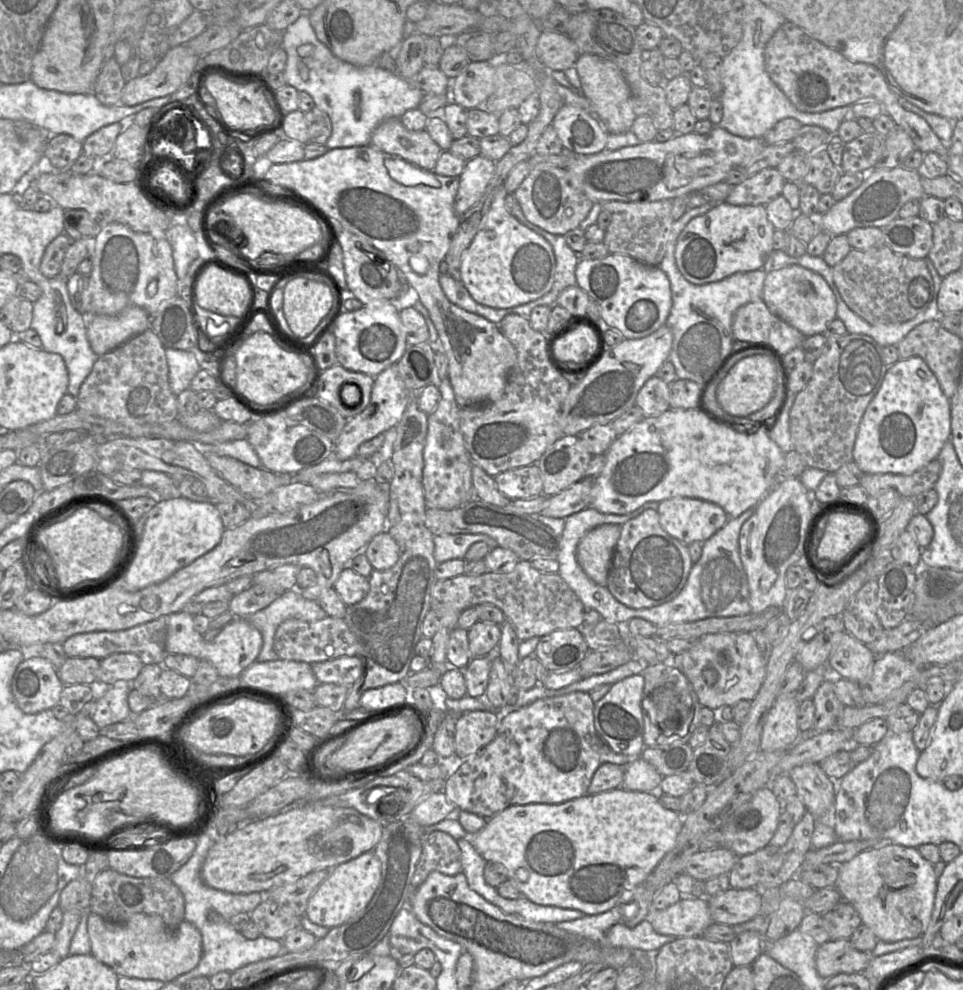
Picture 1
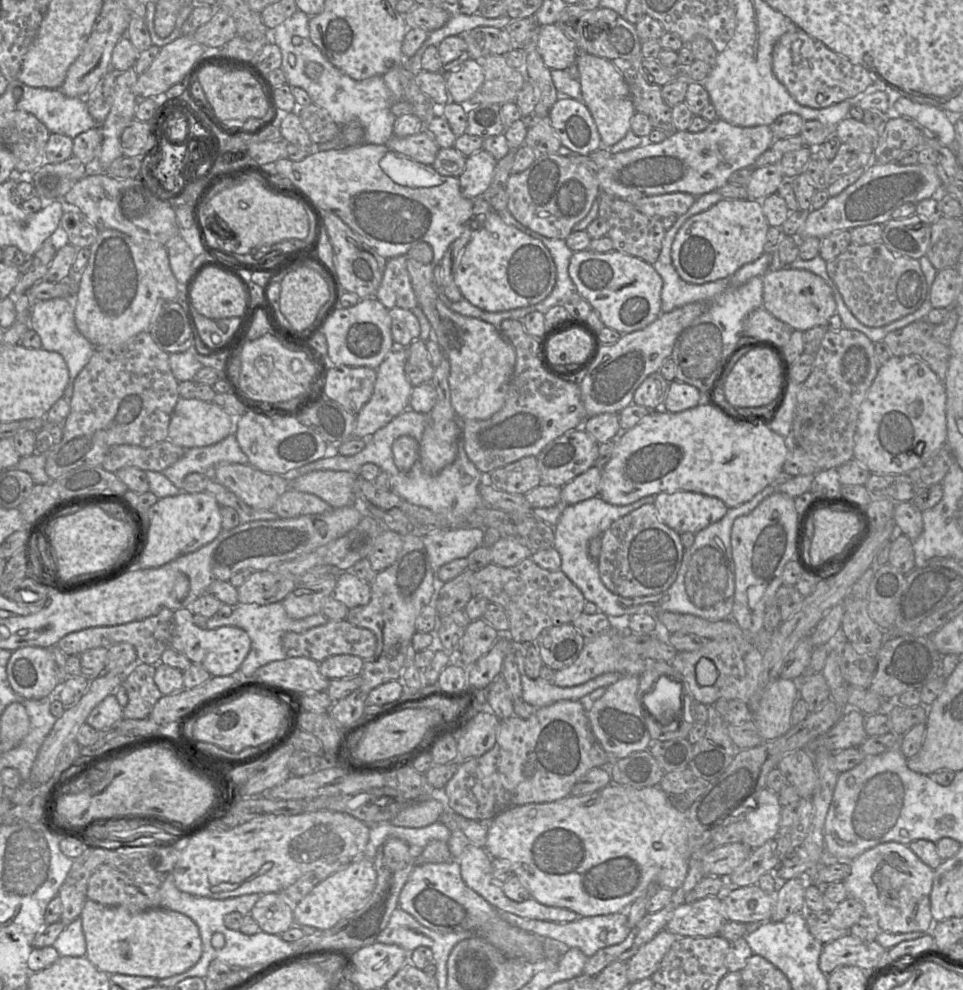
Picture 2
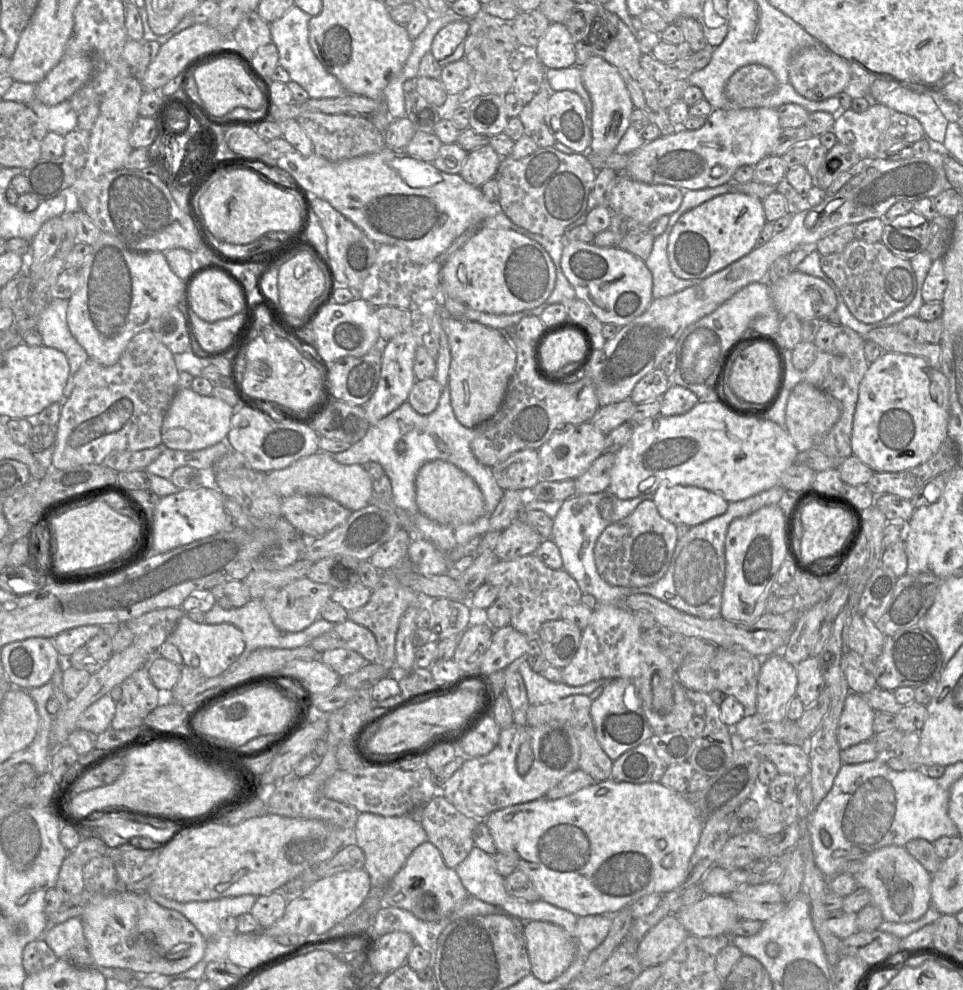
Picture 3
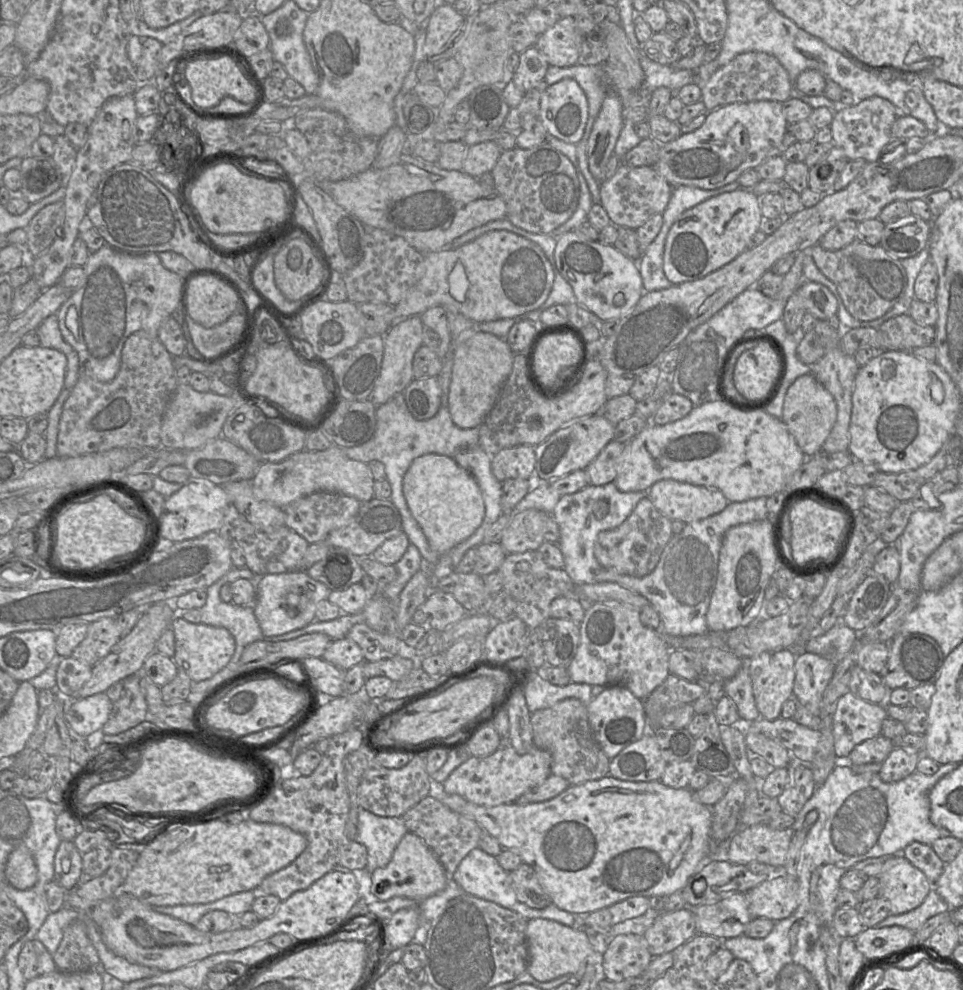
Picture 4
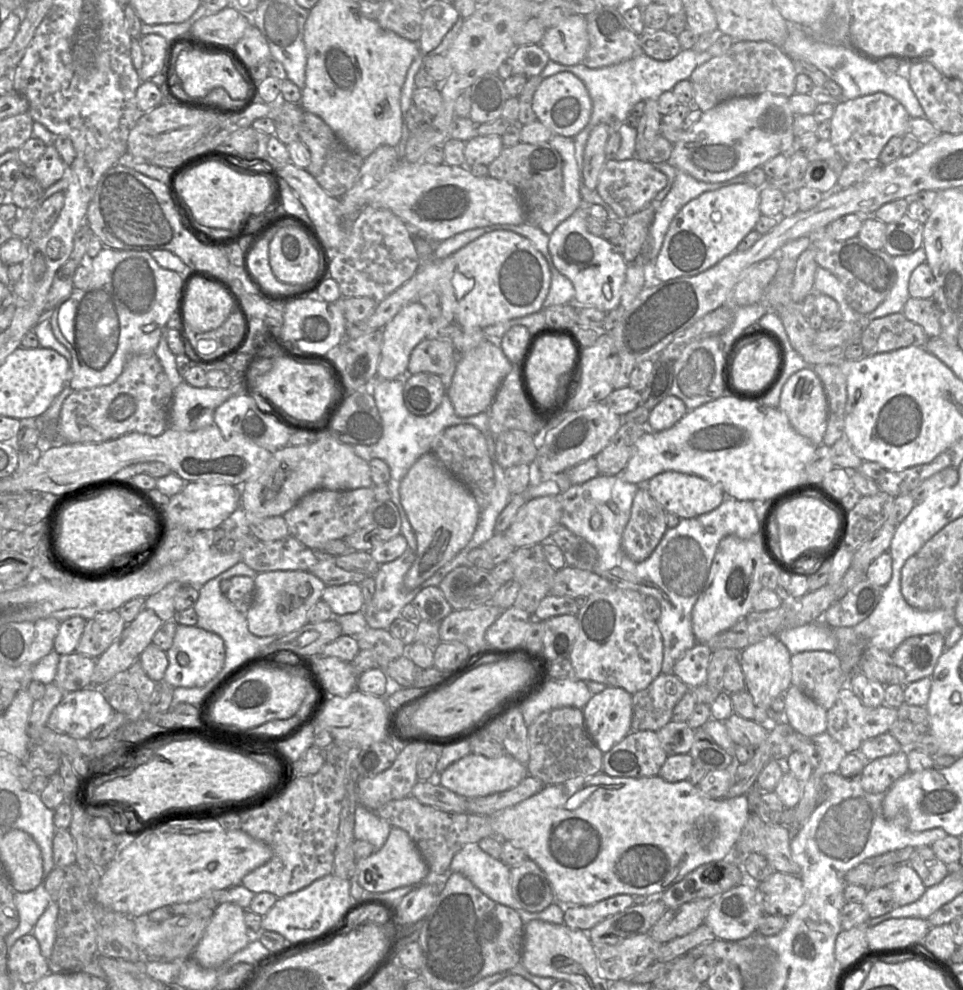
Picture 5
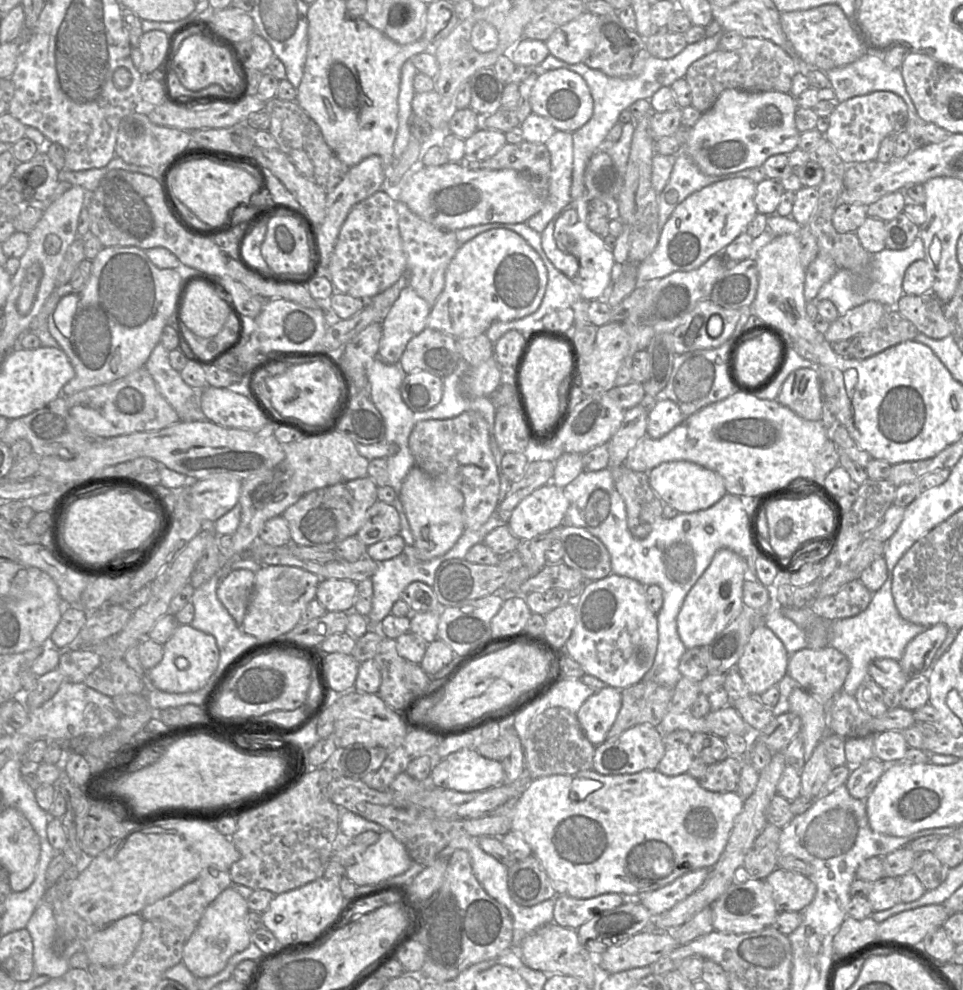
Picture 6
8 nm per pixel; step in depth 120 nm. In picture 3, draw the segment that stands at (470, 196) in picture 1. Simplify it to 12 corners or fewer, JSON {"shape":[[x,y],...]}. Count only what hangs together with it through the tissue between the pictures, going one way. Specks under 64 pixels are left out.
{"shape":[[490,144],[468,152],[459,174],[481,187],[501,159]]}

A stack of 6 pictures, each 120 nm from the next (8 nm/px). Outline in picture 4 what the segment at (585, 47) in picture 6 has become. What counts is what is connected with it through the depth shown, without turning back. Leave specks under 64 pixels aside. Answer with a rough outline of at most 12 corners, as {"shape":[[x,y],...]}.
{"shape":[[574,17],[560,18],[535,44],[551,66],[578,64]]}

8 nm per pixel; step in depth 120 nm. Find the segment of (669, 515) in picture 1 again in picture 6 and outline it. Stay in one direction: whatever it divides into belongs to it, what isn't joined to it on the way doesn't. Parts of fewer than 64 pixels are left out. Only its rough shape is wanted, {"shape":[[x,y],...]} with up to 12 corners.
{"shape":[[689,461],[648,472],[663,504],[704,510],[727,492],[716,472]]}

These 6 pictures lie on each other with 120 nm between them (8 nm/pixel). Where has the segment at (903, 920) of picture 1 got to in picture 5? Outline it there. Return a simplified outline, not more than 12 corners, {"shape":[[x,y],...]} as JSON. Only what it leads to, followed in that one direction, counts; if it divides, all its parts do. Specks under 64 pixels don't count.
{"shape":[[908,863],[897,866],[889,887],[897,906],[917,901],[927,889]]}

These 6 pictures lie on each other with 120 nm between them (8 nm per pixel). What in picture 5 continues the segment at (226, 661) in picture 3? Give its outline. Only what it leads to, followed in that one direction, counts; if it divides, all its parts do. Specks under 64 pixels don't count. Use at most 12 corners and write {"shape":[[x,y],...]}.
{"shape":[[177,625],[163,682],[203,687],[222,670],[223,639]]}

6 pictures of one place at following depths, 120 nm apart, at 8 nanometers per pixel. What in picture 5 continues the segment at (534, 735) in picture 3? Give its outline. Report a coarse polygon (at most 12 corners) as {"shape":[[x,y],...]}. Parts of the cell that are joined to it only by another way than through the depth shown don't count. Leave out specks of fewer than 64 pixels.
{"shape":[[470,752],[438,783],[472,798],[512,789],[526,765]]}

